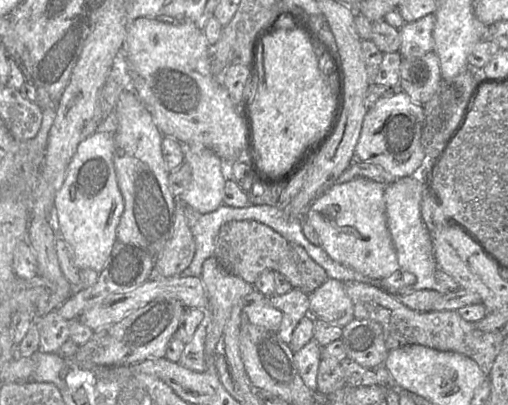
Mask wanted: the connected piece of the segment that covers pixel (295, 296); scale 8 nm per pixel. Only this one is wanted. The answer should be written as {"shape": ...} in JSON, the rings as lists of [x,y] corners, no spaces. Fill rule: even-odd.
{"shape":[[[293,288],[283,295],[266,296],[270,303],[279,309],[283,318],[277,334],[287,345],[301,319],[309,312],[309,295],[299,288]]]}

